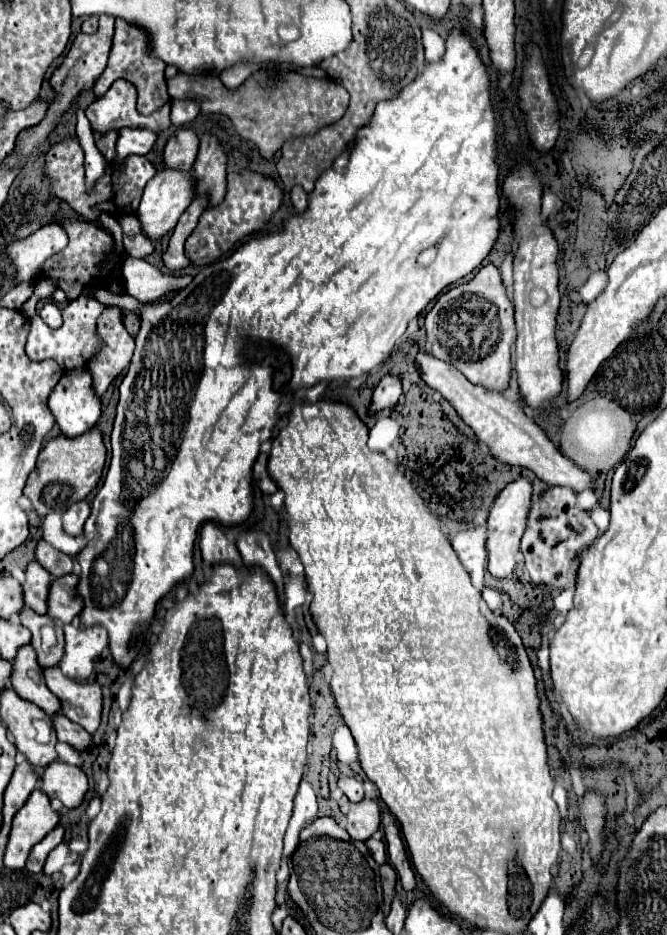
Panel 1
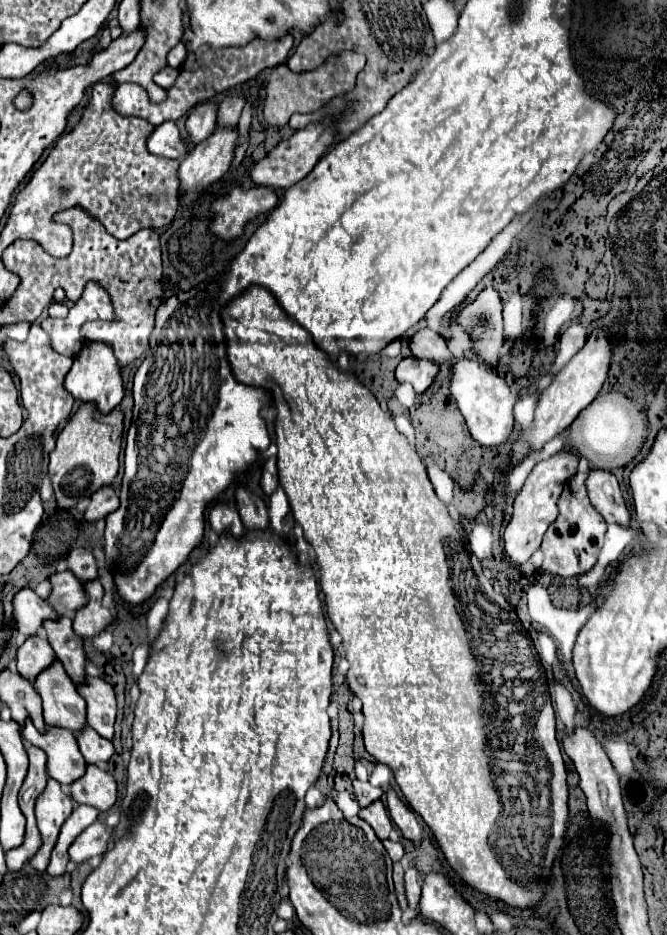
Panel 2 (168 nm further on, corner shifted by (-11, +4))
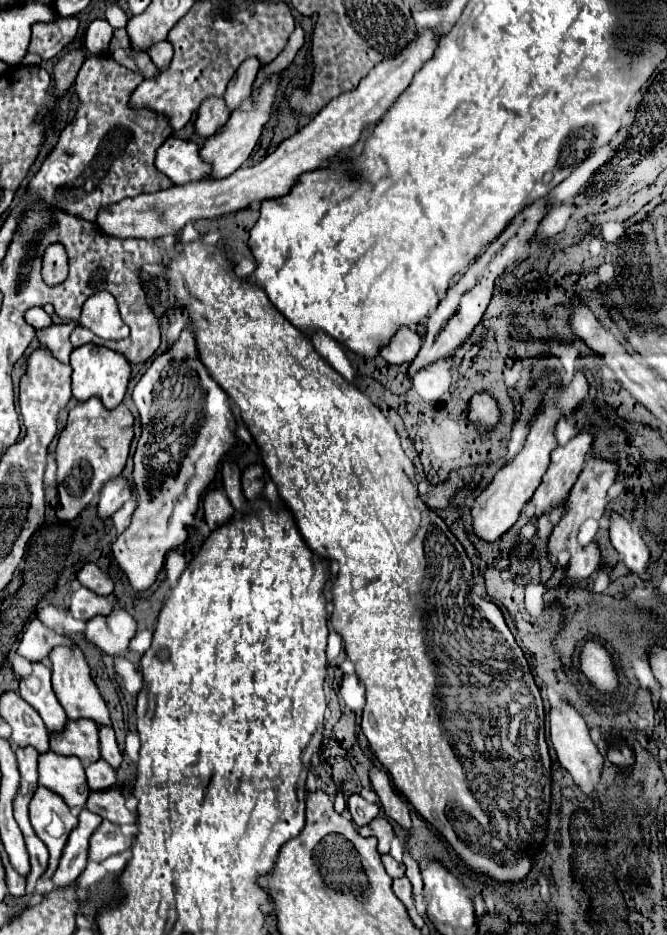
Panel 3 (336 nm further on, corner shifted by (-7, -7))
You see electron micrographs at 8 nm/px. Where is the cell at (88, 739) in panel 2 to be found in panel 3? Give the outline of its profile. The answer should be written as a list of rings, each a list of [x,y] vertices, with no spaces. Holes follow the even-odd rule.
[[[103,758],[87,764],[85,768],[87,782],[91,790],[103,790],[103,788],[117,788],[117,776],[111,764],[107,764]]]

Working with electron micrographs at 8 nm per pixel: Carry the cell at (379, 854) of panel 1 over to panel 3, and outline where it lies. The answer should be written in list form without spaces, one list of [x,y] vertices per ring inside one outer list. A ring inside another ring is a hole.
[[[383,854],[381,860],[383,860],[383,866],[385,866],[385,870],[391,878],[401,878],[403,876],[403,862],[393,860],[389,854]]]

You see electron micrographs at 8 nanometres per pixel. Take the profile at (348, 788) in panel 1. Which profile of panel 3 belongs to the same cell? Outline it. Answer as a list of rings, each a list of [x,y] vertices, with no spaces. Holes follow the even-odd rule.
[[[351,794],[349,800],[347,800],[347,806],[349,806],[349,812],[351,812],[351,816],[353,816],[353,820],[355,820],[357,826],[369,824],[379,814],[379,806],[367,802],[359,794]]]

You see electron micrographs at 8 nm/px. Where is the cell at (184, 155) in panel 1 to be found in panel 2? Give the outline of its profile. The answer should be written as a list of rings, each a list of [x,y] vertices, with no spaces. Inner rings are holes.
[[[211,101],[193,107],[193,111],[187,117],[187,131],[193,143],[201,143],[215,131],[217,127],[215,117],[217,117],[217,105]]]

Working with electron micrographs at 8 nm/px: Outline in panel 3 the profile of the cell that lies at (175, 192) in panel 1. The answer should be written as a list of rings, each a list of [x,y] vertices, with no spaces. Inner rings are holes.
[[[275,74],[267,84],[263,84],[257,104],[253,104],[251,98],[247,98],[243,102],[243,108],[237,108],[235,112],[231,112],[229,120],[211,138],[207,138],[205,146],[199,152],[201,160],[211,166],[211,172],[205,176],[205,180],[221,180],[221,178],[227,178],[237,168],[241,168],[241,164],[249,158],[249,154],[253,152],[253,148],[255,148],[255,144],[257,144],[257,140],[261,136],[263,124],[269,120],[269,112],[271,112],[273,100],[275,100],[277,86],[279,86],[279,74]]]

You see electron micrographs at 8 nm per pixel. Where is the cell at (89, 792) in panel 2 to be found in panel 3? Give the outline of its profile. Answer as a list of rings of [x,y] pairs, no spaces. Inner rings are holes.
[[[115,788],[97,790],[97,792],[91,790],[85,802],[85,808],[113,824],[133,824],[135,822],[135,816],[125,806],[125,798]]]

